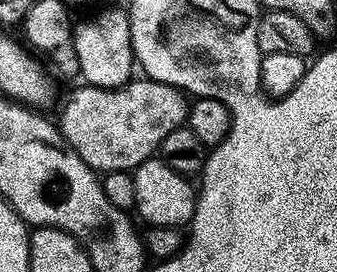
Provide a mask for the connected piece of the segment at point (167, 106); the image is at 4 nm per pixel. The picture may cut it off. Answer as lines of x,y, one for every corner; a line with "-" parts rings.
134,77
118,88
98,88
79,85
66,99
62,116
56,119
56,126
62,133
65,146
78,154
96,173
107,171
129,171
141,165
146,159
155,158
164,137
172,129
183,126
188,119
188,99
177,87
155,79

